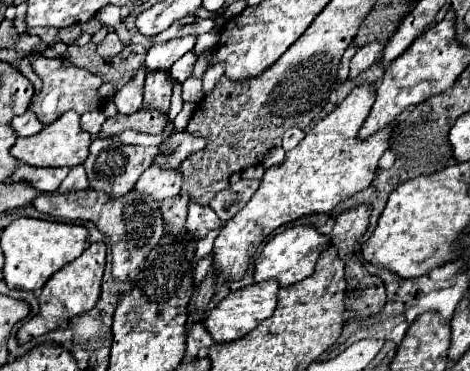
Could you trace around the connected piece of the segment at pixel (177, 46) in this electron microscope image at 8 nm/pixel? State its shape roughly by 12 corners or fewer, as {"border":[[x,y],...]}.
{"border":[[183,35],[147,51],[147,71],[171,69],[193,51],[197,35]]}

